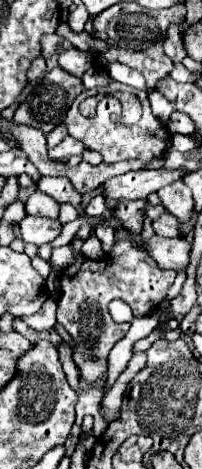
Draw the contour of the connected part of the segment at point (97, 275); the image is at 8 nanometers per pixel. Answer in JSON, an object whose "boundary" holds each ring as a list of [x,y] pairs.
{"boundary":[[[117,228],[115,238],[117,240],[111,252],[107,252],[103,258],[97,258],[97,260],[83,256],[81,252],[83,240],[73,238],[71,248],[73,248],[75,262],[63,268],[59,276],[61,292],[59,292],[59,302],[57,302],[57,322],[63,324],[69,336],[73,338],[75,342],[73,360],[79,368],[81,378],[91,386],[97,386],[97,382],[107,376],[109,352],[113,344],[119,338],[123,338],[131,326],[129,322],[125,324],[113,322],[107,310],[109,302],[115,298],[121,298],[131,306],[135,318],[147,316],[151,310],[155,310],[155,304],[151,300],[165,300],[165,292],[177,276],[177,272],[173,270],[159,268],[159,264],[149,256],[149,252],[141,248],[129,236],[127,228]]]}

